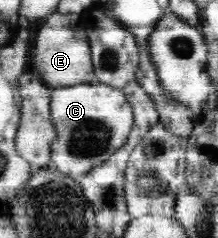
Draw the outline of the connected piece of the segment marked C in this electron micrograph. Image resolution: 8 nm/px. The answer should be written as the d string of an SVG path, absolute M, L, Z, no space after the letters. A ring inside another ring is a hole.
M98 81L52 90L50 113L56 130L50 147L51 165L74 180L108 161L116 149L126 145L134 125L132 105L124 92Z

